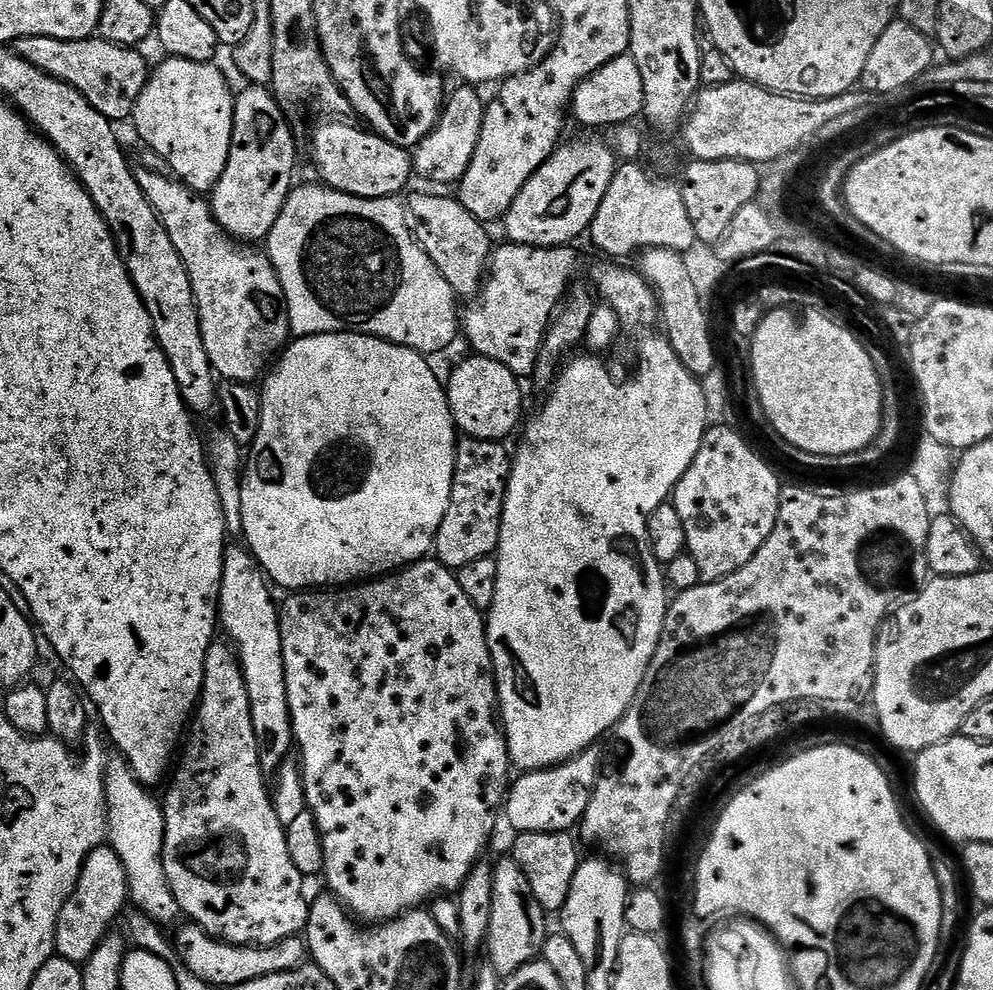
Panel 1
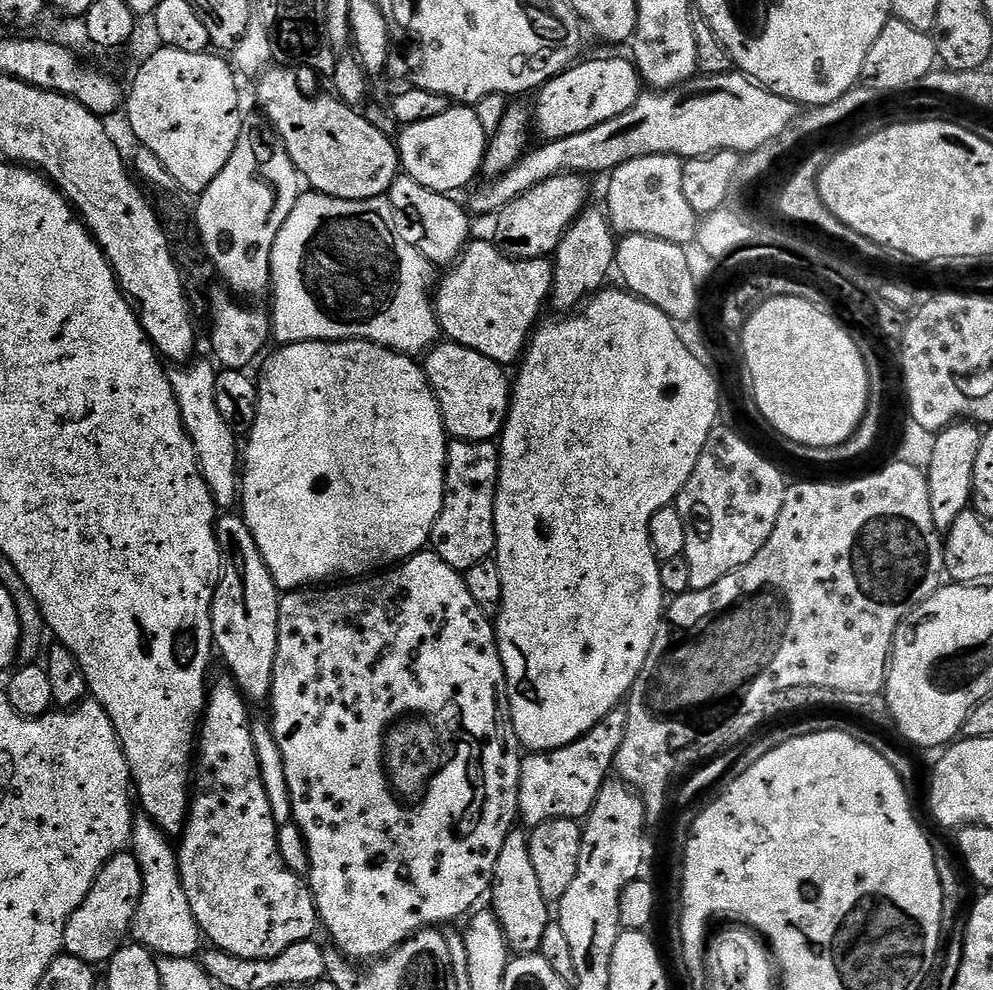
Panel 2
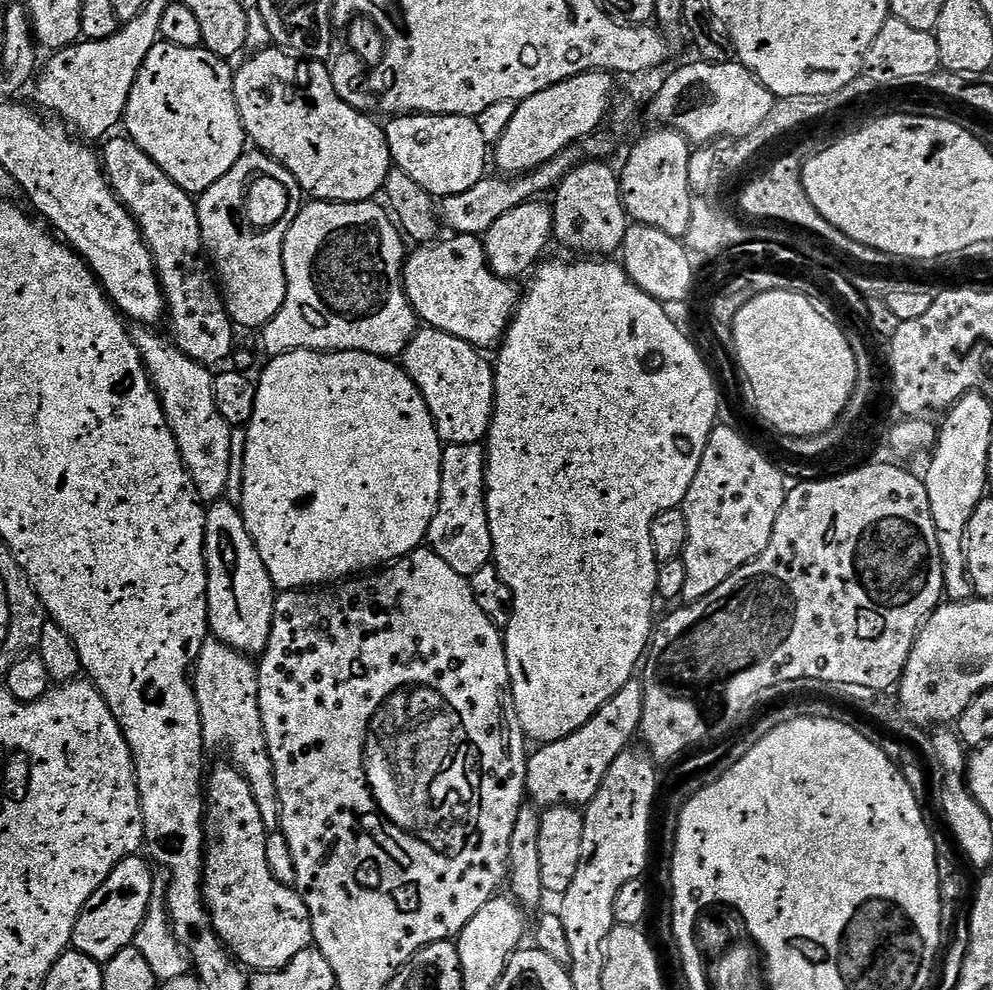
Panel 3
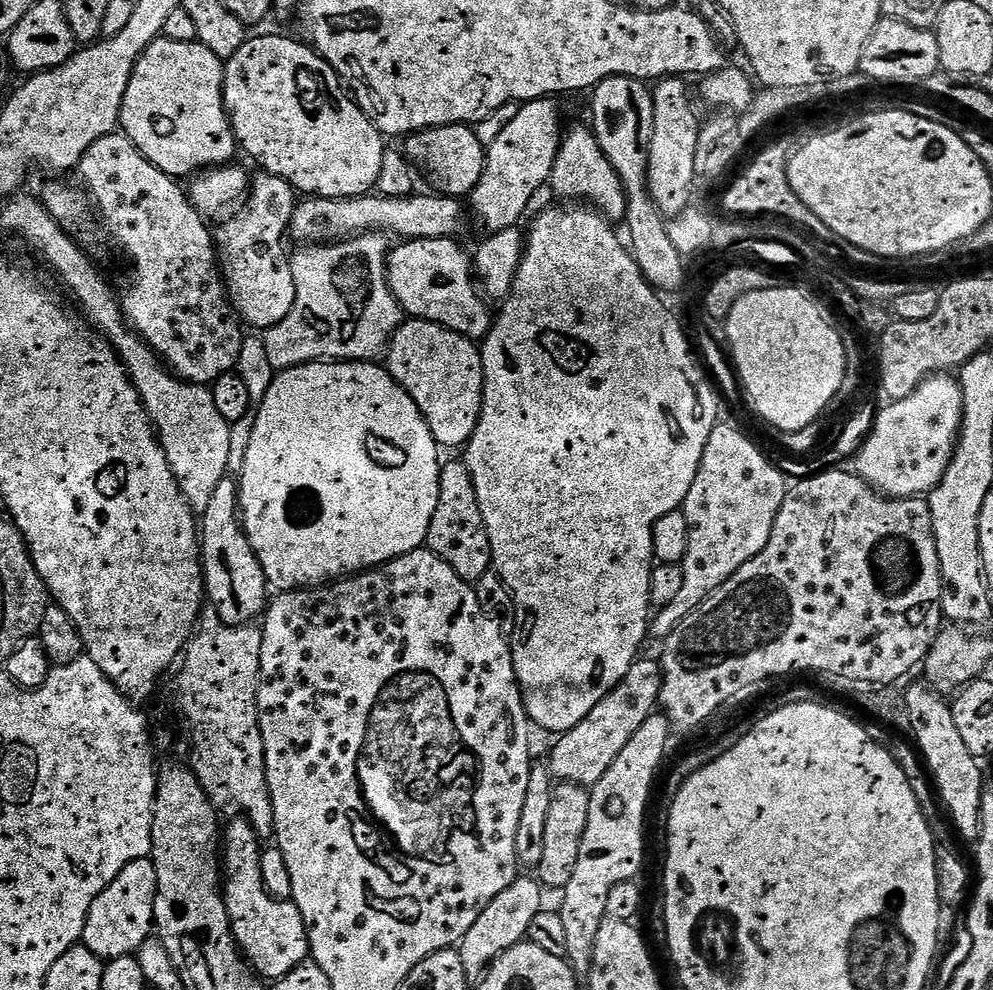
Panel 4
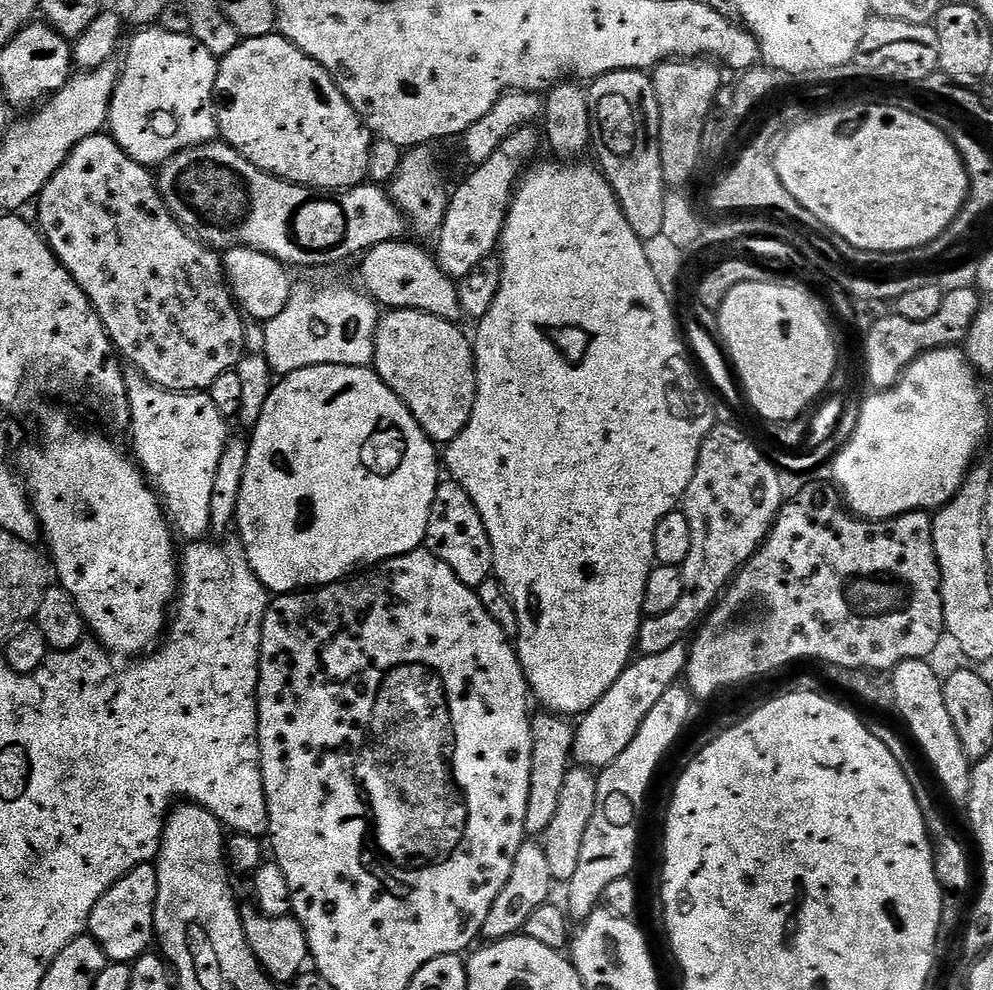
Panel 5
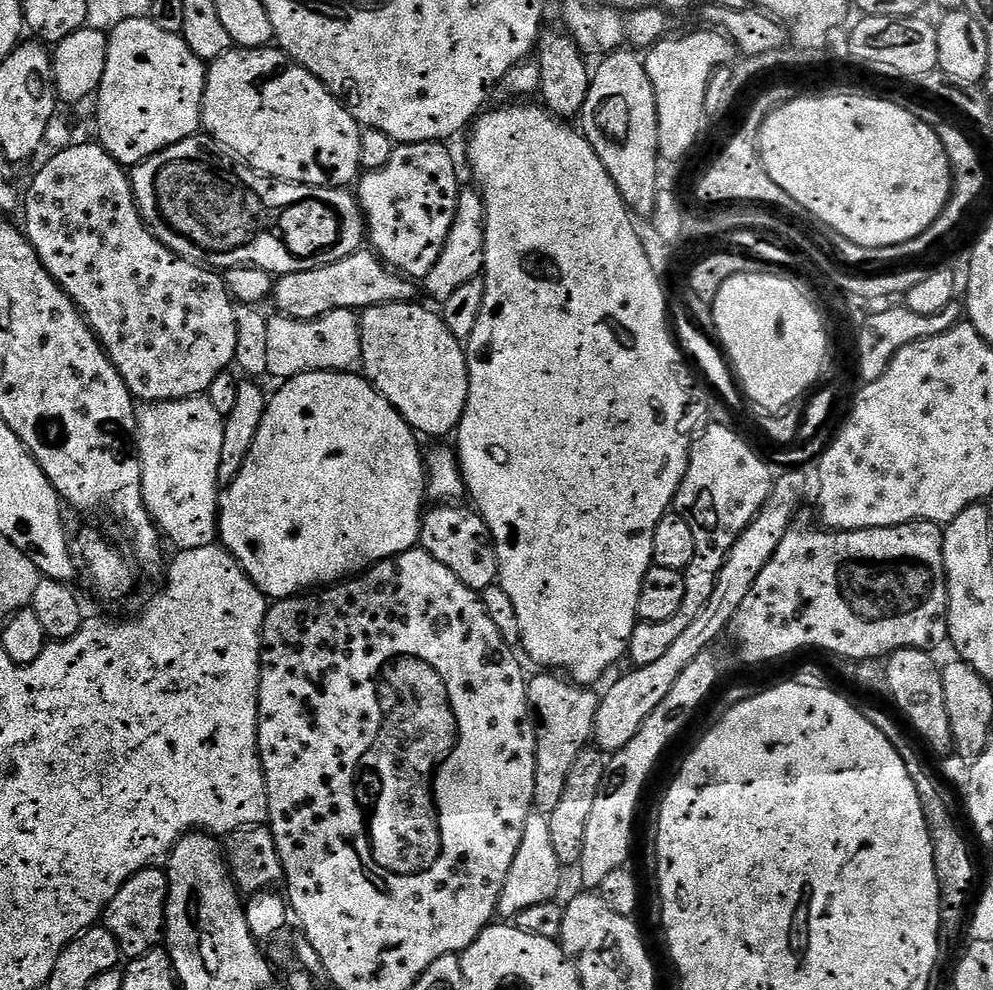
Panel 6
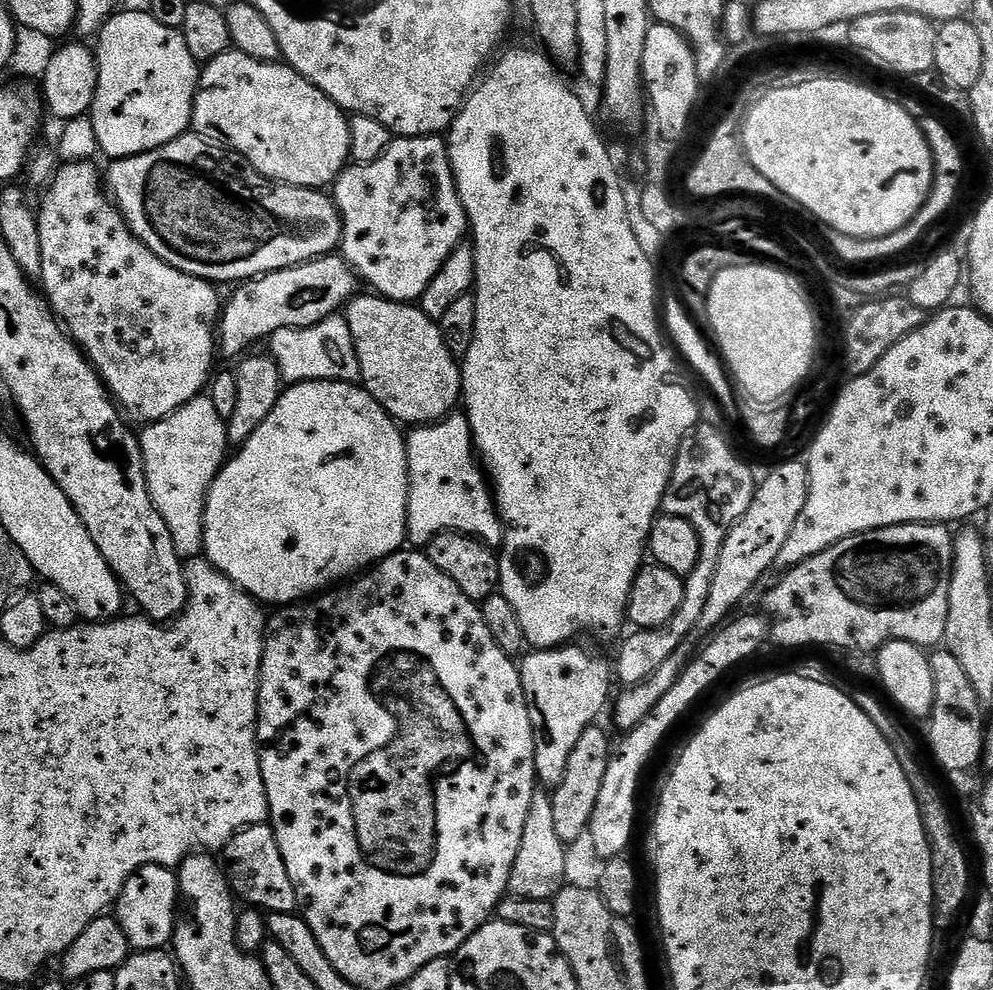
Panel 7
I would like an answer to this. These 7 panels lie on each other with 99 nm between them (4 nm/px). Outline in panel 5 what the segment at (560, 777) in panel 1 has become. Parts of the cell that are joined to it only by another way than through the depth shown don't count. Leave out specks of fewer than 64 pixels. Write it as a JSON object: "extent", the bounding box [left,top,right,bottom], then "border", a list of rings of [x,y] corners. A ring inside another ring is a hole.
{"extent":[572,642,689,770],"border":[[[682,642],[678,646],[670,646],[663,654],[650,654],[633,659],[627,668],[622,670],[618,682],[598,698],[592,709],[579,717],[575,725],[576,737],[572,754],[577,765],[593,770],[603,770],[613,764],[634,742],[634,734],[646,722],[646,714],[662,699],[662,694],[670,690],[677,683],[676,680],[685,675],[688,666],[689,645]]]}

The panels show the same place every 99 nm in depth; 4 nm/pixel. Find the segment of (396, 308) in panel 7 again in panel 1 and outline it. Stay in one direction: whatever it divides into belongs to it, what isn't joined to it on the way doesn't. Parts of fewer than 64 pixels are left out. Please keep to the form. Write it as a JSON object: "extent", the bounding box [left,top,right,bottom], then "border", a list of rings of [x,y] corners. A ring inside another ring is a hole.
{"extent":[446,354,524,441],"border":[[[475,354],[469,355],[469,360],[464,360],[452,373],[446,376],[446,391],[448,393],[448,405],[452,411],[452,420],[456,423],[457,429],[463,435],[473,436],[479,440],[507,441],[507,436],[512,431],[519,429],[522,424],[524,412],[524,396],[520,393],[521,381],[502,362],[494,362],[485,356]]]}

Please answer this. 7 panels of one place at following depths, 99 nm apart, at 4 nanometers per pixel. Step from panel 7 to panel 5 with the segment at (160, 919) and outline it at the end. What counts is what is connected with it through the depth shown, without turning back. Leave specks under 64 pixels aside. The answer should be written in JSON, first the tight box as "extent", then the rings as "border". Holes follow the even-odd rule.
{"extent":[88,864,158,964],"border":[[[143,864],[126,874],[94,906],[88,919],[88,932],[102,946],[109,961],[117,964],[132,964],[153,947],[156,927],[154,910],[158,894],[158,878],[152,864]]]}

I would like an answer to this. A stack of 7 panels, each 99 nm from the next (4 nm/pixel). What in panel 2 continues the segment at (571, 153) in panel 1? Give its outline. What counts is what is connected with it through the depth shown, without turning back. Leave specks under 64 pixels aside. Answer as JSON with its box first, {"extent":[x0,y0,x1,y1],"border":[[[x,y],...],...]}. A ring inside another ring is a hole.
{"extent":[495,174,589,260],"border":[[[580,174],[555,176],[534,186],[534,190],[514,198],[514,202],[506,205],[495,217],[496,247],[514,260],[551,257],[564,237],[564,231],[576,221],[589,203],[588,184],[584,180],[587,179]]]}

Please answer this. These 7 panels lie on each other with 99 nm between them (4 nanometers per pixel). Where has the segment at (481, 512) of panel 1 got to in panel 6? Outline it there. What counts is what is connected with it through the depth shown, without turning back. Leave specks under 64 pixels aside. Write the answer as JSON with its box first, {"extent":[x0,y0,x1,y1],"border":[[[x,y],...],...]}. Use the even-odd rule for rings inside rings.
{"extent":[419,502,500,594],"border":[[[444,502],[429,507],[420,521],[419,547],[438,558],[438,562],[442,562],[446,570],[451,570],[454,578],[462,582],[462,586],[479,594],[497,583],[500,575],[496,546],[492,543],[488,523],[480,517],[475,507],[459,508],[460,506],[456,502]]]}

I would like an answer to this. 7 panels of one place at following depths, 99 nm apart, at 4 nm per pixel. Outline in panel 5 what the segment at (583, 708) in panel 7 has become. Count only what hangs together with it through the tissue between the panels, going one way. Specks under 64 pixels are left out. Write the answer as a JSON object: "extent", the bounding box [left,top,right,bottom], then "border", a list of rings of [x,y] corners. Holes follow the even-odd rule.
{"extent":[524,710,576,838],"border":[[[547,710],[541,711],[541,716],[538,714],[532,716],[532,765],[530,766],[530,798],[526,802],[526,822],[524,823],[524,831],[529,837],[540,838],[543,837],[544,831],[550,826],[550,821],[554,819],[554,814],[558,810],[558,802],[562,794],[562,785],[564,785],[564,780],[566,779],[566,774],[568,769],[573,767],[574,757],[572,754],[572,747],[574,746],[574,738],[576,737],[576,729],[565,717],[555,715]]]}

